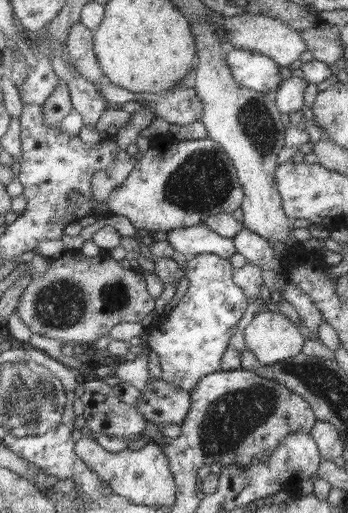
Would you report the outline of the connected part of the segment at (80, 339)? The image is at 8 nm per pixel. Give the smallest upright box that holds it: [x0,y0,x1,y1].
[16,252,156,346]

